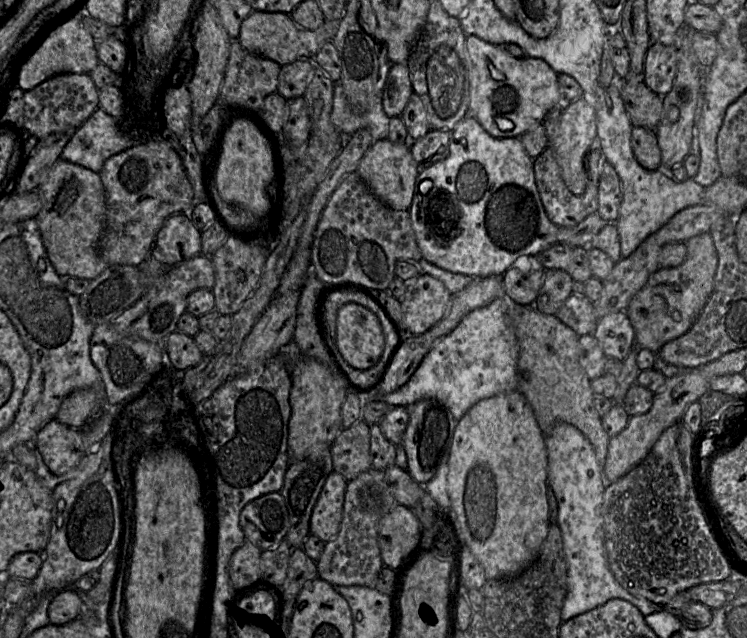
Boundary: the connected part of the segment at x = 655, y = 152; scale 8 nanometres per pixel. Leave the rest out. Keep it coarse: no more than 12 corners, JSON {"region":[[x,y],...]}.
{"region":[[633,126],[631,146],[638,163],[655,171],[661,150],[655,128]]}

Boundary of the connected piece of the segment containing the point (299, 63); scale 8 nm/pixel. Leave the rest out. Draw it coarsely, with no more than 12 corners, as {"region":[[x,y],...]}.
{"region":[[301,59],[281,66],[277,92],[304,96],[313,69]]}

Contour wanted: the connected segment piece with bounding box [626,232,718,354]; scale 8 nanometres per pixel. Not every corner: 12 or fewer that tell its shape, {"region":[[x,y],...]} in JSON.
{"region":[[711,234],[654,272],[626,309],[657,354],[693,327],[713,292]]}

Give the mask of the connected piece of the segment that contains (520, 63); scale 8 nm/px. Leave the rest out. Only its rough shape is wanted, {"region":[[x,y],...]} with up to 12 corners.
{"region":[[467,35],[469,114],[520,137],[560,103],[557,73]]}

